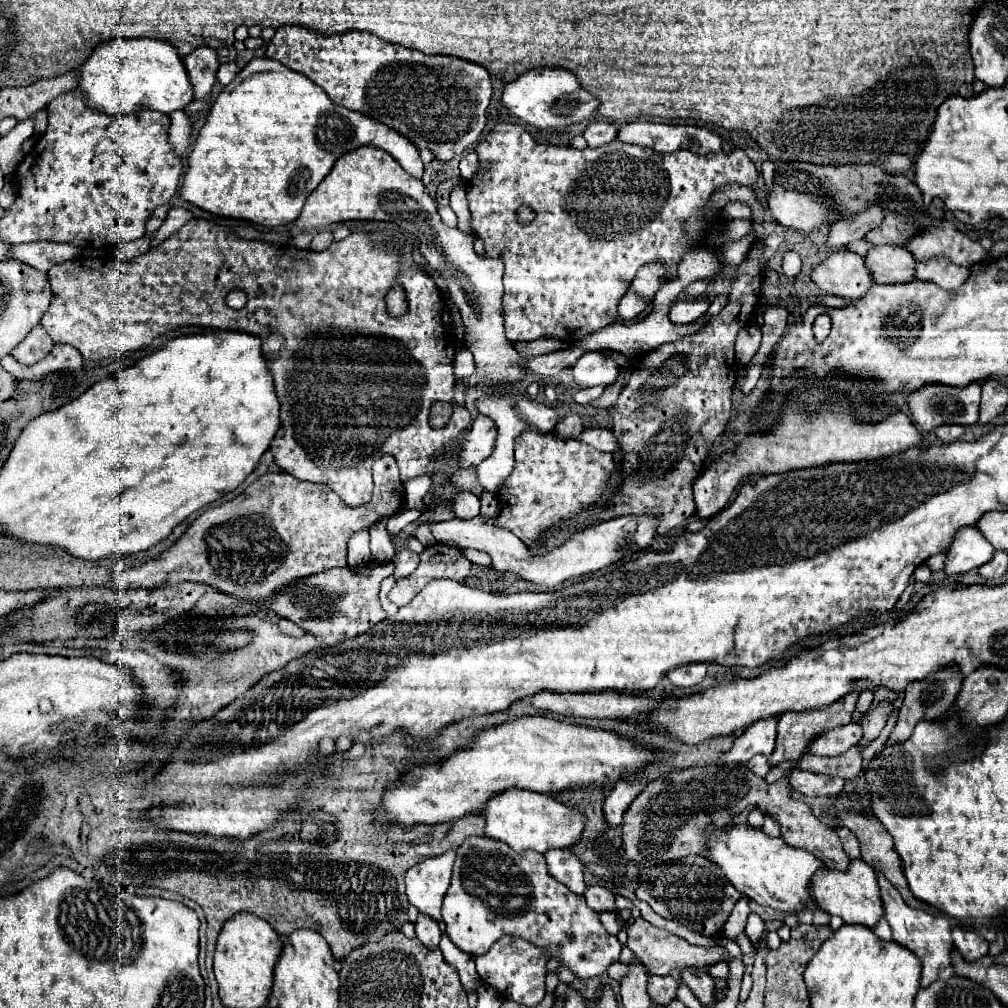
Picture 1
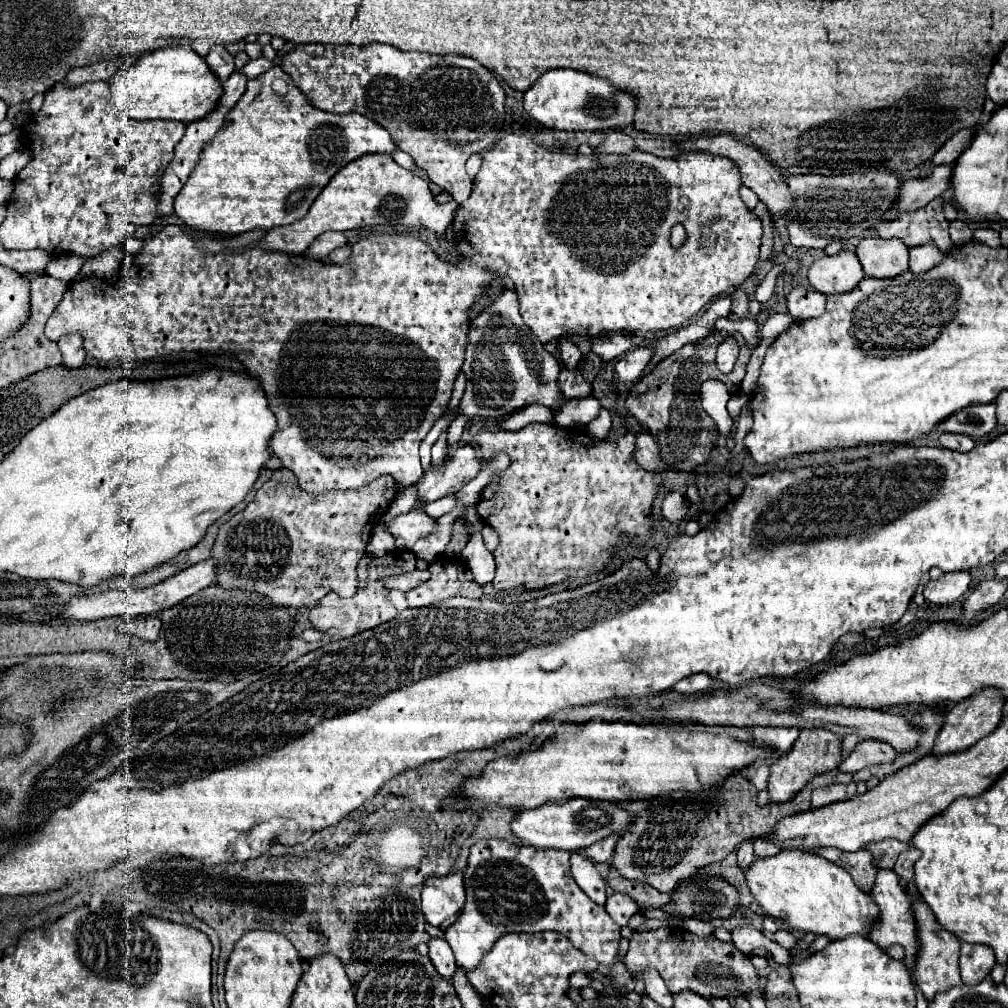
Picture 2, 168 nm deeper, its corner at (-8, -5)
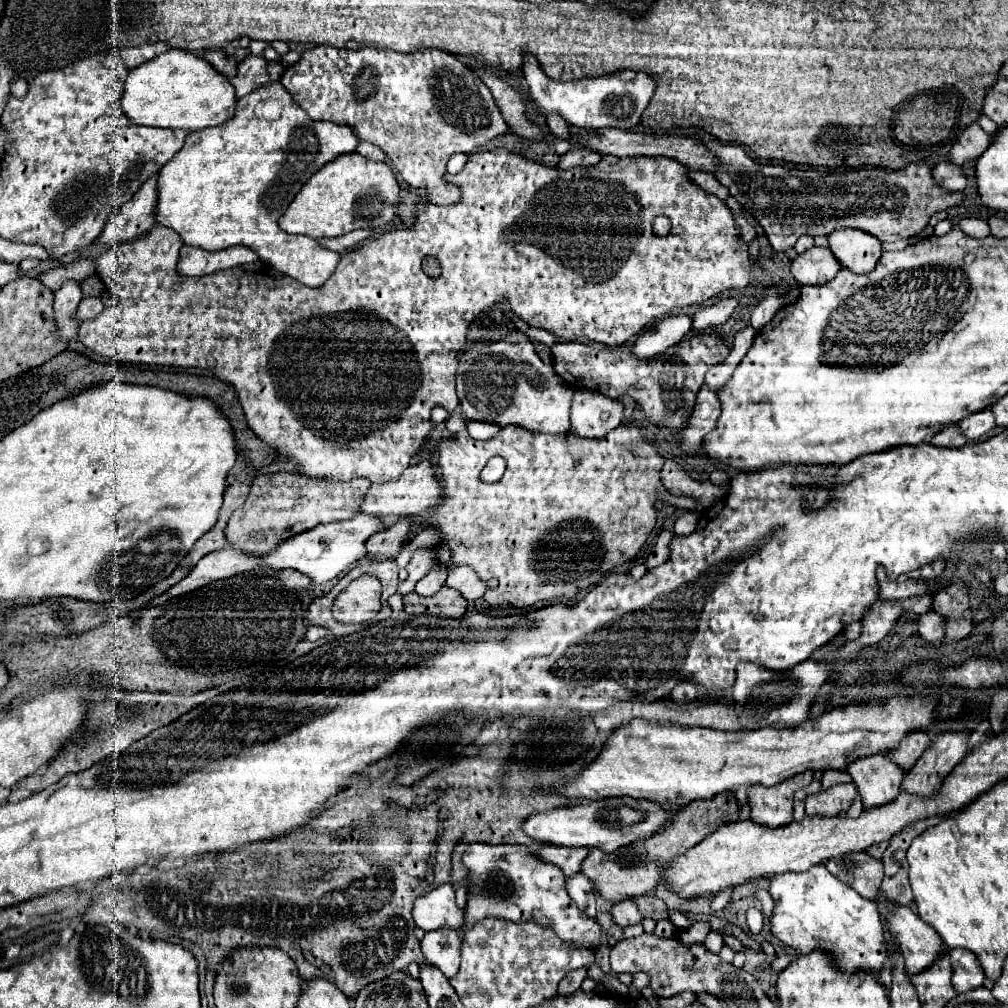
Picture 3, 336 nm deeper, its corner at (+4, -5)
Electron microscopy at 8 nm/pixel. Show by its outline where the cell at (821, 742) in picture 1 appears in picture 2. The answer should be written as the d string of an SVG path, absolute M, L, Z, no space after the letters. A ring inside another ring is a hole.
M863 740L857 744L857 748L849 754L847 760L841 762L841 772L859 772L873 764L889 764L895 762L895 750L879 740Z

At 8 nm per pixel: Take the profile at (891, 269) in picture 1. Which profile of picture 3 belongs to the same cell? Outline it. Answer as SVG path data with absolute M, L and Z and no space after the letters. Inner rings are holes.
M837 230L829 234L829 248L855 274L871 272L883 254L881 240L863 230Z

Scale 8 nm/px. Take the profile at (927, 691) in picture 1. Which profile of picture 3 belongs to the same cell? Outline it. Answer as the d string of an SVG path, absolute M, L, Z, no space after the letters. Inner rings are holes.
M825 770L821 782L823 782L823 788L829 788L829 786L851 782L851 776L847 772L839 772L839 770Z

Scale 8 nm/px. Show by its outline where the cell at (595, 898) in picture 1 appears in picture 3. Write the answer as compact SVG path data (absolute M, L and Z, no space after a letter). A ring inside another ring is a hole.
M621 900L611 906L611 918L619 926L629 926L629 924L639 924L643 920L641 912L631 900Z

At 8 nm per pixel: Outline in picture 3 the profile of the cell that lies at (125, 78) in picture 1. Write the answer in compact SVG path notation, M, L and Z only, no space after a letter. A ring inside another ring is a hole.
M171 48L149 62L129 70L123 92L123 112L133 124L183 128L185 132L219 126L233 116L235 90L229 78L221 76L207 60L193 52Z

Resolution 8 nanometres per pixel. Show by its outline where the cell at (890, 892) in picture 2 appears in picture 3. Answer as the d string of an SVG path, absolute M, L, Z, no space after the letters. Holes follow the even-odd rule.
M879 892L879 896L877 896L875 904L877 904L879 914L881 914L883 920L887 922L887 928L891 930L893 942L899 946L897 950L903 954L905 972L907 972L909 976L913 976L913 974L923 971L927 966L931 966L933 960L937 960L937 956L939 956L941 952L945 952L945 944L943 944L943 940L939 938L939 934L937 934L929 924L925 924L917 914L913 914L909 906L891 904L881 892Z

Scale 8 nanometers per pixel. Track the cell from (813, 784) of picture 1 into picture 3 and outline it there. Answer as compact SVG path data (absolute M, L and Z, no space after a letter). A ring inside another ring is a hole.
M839 784L805 798L807 814L839 814L845 812L857 794L855 784Z

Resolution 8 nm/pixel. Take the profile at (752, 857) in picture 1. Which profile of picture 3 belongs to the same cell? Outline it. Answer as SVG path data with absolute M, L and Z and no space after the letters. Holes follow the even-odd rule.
M823 864L811 866L807 872L783 872L783 874L775 874L775 876L767 876L767 880L769 880L767 890L775 902L773 916L769 918L771 934L775 938L779 938L783 944L795 948L799 954L807 954L815 948L827 950L837 958L837 964L845 972L865 970L865 972L879 974L879 970L885 962L885 956L887 956L887 946L885 946L885 938L883 938L881 916L879 916L873 900L859 896L853 888L839 882Z

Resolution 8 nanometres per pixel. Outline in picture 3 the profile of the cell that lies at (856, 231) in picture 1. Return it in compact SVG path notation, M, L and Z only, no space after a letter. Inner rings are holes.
M939 162L937 166L933 166L933 180L949 190L949 192L957 192L957 190L963 190L965 188L965 176L963 176L963 170L955 164L949 164L949 162Z

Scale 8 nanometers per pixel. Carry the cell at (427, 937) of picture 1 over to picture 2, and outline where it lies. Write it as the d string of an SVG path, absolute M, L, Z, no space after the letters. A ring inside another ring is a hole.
M431 938L431 942L429 942L429 958L431 958L435 970L439 972L439 976L453 982L453 974L457 972L457 964L455 964L455 956L453 956L451 946L447 944L447 940Z

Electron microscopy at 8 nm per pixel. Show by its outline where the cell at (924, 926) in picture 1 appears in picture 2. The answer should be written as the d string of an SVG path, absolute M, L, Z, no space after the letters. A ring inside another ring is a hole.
M913 902L913 912L917 920L917 936L921 942L921 952L915 964L915 982L923 990L925 998L931 1002L939 992L953 988L953 986L963 986L961 976L959 976L959 940L953 932L945 930L937 920L931 908L925 902Z

